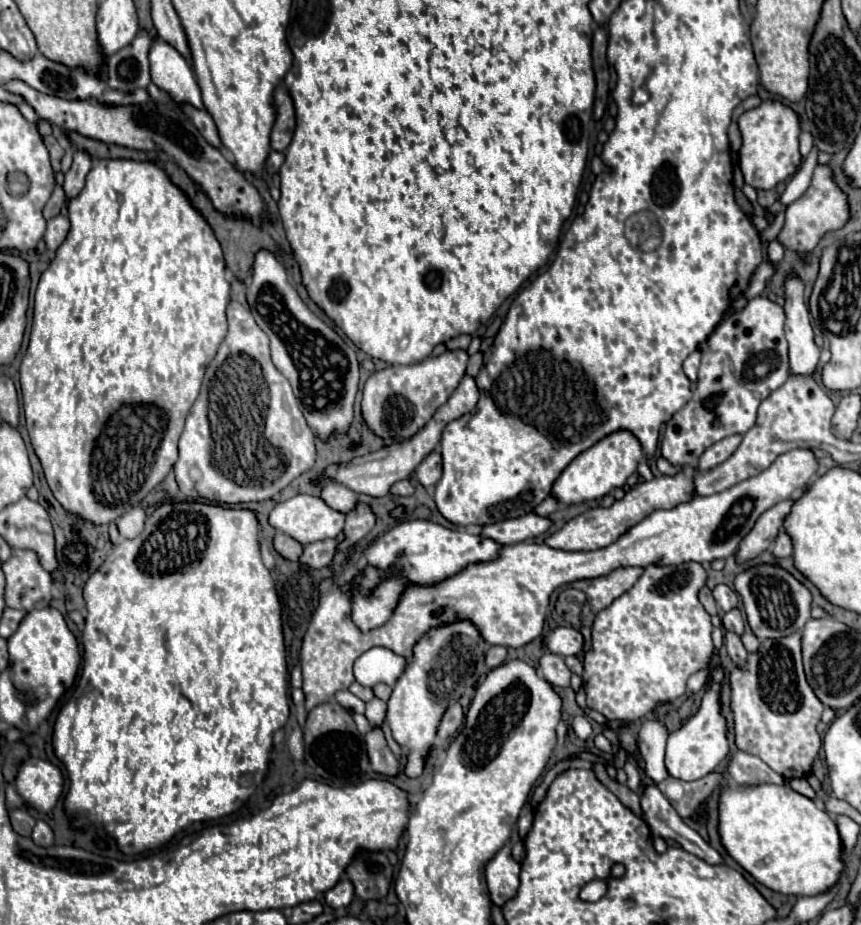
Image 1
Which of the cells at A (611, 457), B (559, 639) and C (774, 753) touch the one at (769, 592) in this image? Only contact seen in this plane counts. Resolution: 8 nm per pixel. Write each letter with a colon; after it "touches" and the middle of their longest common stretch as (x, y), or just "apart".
A: apart
B: apart
C: touches (782, 637)

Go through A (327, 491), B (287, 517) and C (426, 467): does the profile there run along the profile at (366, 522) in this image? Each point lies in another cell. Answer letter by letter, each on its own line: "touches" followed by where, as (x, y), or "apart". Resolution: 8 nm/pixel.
A: touches (352, 507)
B: touches (344, 524)
C: apart

